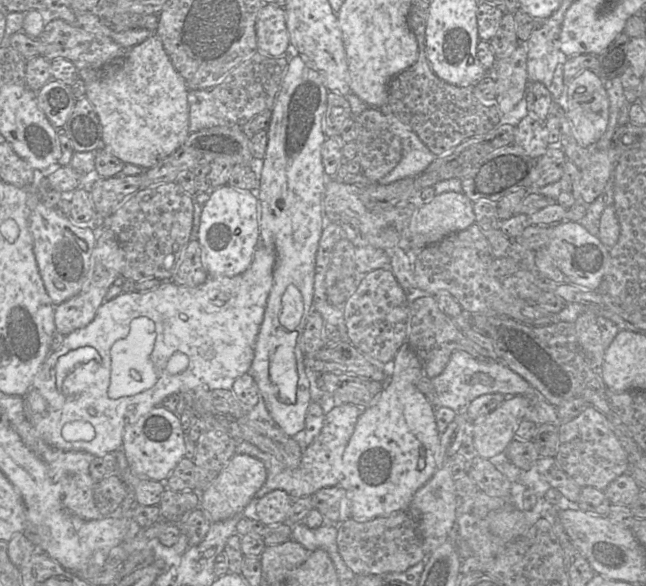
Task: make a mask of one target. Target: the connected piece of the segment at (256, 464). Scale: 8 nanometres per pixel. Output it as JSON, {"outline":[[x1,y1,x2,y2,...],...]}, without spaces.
{"outline":[[234,453,226,465,200,494,199,508,210,522,219,522,241,513,250,504,266,479,264,464,250,455]]}

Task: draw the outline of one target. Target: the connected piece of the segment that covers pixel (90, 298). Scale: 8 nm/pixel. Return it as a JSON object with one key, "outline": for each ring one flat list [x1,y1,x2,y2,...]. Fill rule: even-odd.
{"outline":[[104,228,96,238,95,246,91,254,91,268,89,276,81,291,74,297,58,304,54,309,54,323,57,332,63,336,87,326,95,317,98,308,104,302,104,297,115,279,121,275,123,267,123,251,109,228]]}

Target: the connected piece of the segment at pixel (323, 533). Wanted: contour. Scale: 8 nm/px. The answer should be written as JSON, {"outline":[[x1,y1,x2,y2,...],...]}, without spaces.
{"outline":[[329,521,317,528,296,523,292,525,291,540,298,542,310,552,322,549,331,557,331,552,338,553,337,532,337,524,331,524]]}

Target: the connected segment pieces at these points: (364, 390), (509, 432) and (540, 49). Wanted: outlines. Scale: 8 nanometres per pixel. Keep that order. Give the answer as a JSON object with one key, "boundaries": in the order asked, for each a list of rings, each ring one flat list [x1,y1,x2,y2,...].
{"boundaries":[[[324,373,318,378,318,387,336,404,353,404,360,408,373,405,383,390,381,382,351,374]],[[522,395,506,396,497,408,480,417,473,424,473,443,477,454,490,459,506,452,515,438,515,431,525,418,530,398]],[[559,7,526,41,528,83,540,82,549,90,556,68,568,58,560,49,565,13,566,8]]]}

